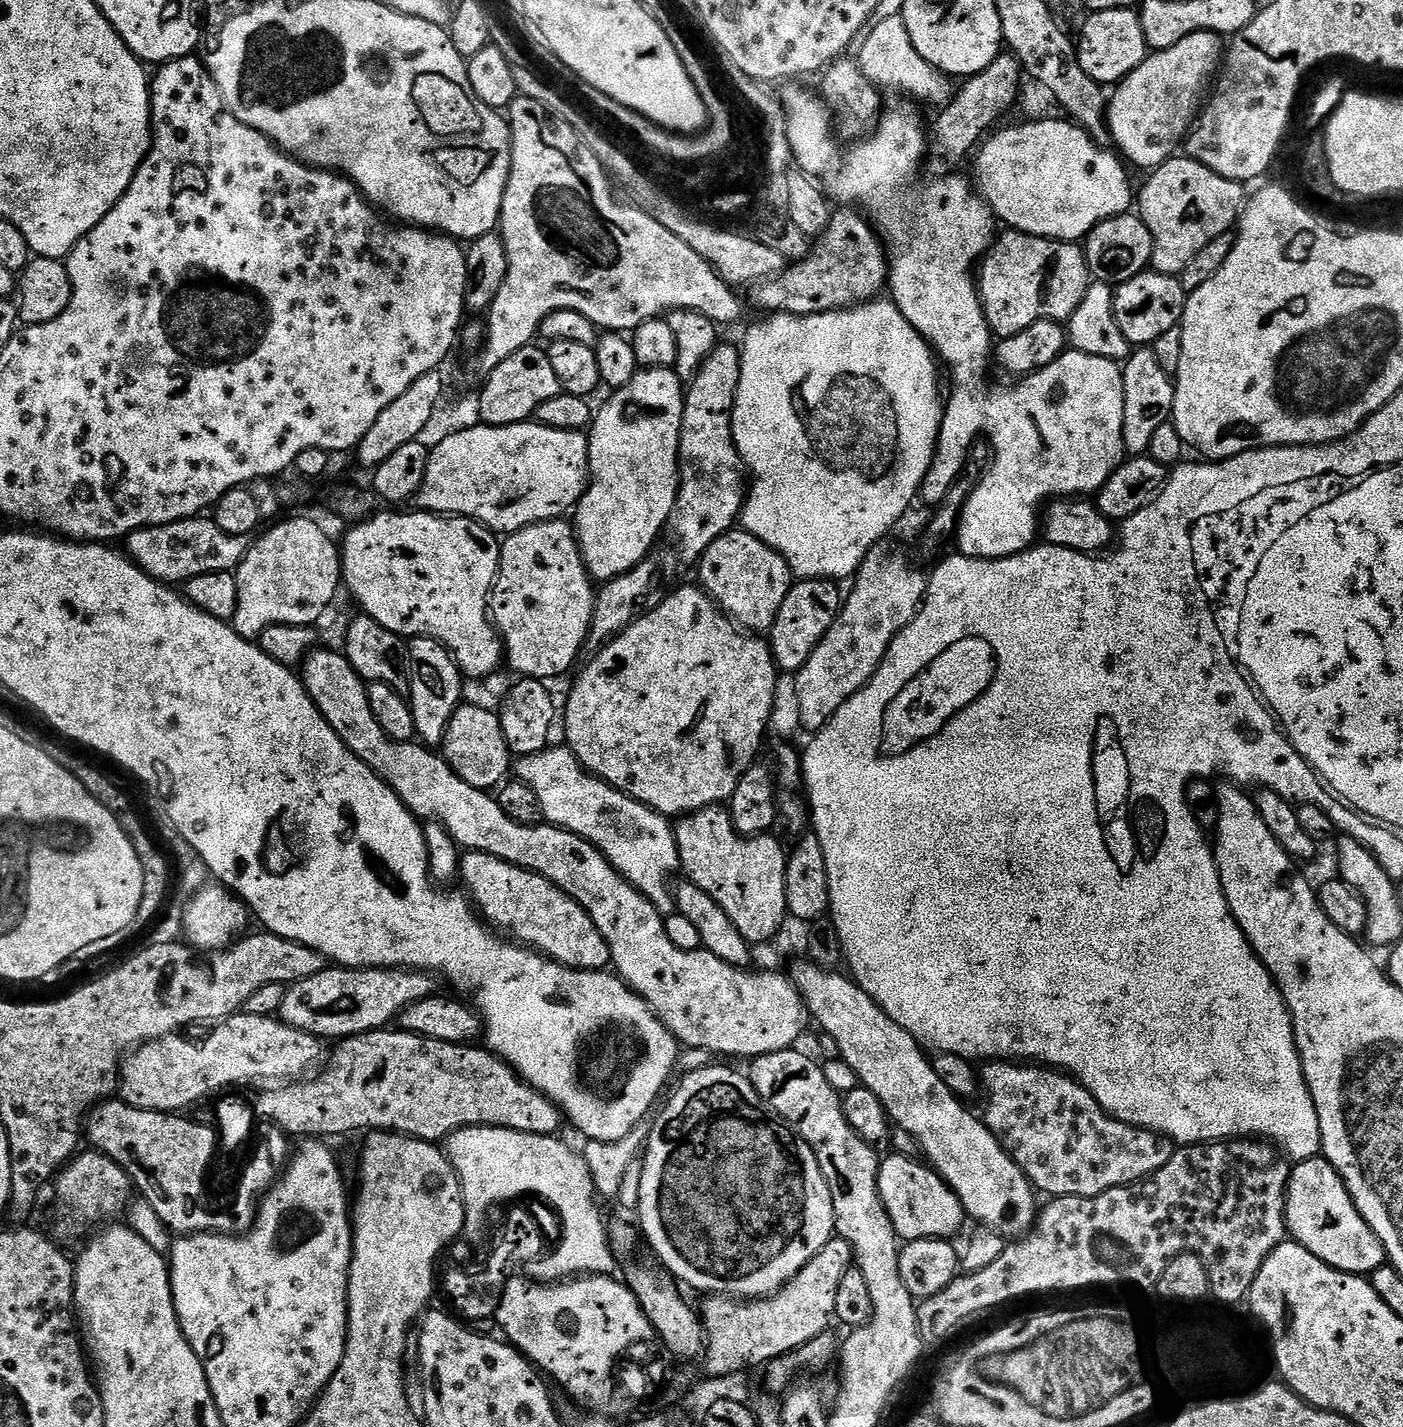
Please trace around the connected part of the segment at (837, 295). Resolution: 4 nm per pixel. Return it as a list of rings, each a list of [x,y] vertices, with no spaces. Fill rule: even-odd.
[[[836,210],[803,257],[789,263],[780,275],[751,289],[752,304],[764,314],[785,316],[840,312],[877,299],[887,283],[888,257],[875,227],[859,211]]]

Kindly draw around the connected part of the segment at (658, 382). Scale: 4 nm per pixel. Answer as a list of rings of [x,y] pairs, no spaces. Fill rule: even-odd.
[[[645,368],[637,371],[626,386],[615,389],[612,396],[598,411],[593,415],[590,421],[590,427],[587,429],[588,437],[588,480],[584,497],[574,509],[574,533],[576,535],[576,545],[580,548],[580,557],[584,560],[584,569],[588,572],[589,577],[596,582],[607,582],[626,574],[632,568],[636,568],[641,561],[649,557],[648,551],[652,548],[652,543],[659,538],[660,532],[665,531],[670,514],[674,510],[676,501],[676,491],[680,488],[680,478],[678,475],[678,457],[680,454],[680,427],[682,426],[682,414],[684,413],[684,393],[681,377],[677,376],[672,368]]]

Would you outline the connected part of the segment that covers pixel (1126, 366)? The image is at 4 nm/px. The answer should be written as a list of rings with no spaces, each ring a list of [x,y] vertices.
[[[1136,350],[1123,361],[1122,394],[1124,395],[1124,413],[1122,414],[1122,448],[1129,457],[1145,455],[1150,446],[1150,438],[1154,438],[1154,430],[1158,426],[1169,423],[1176,385],[1173,377],[1158,366],[1151,350]]]

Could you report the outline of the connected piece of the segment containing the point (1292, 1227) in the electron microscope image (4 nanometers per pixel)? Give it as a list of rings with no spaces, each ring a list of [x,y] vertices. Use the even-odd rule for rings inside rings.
[[[1323,1158],[1301,1160],[1291,1169],[1288,1189],[1284,1193],[1284,1223],[1287,1235],[1291,1239],[1306,1250],[1310,1250],[1314,1258],[1326,1262],[1331,1268],[1337,1268],[1339,1272],[1371,1274],[1376,1269],[1385,1267],[1386,1257],[1379,1238],[1373,1234],[1368,1224],[1358,1214],[1356,1204],[1350,1198],[1344,1183],[1340,1181],[1340,1176]]]

